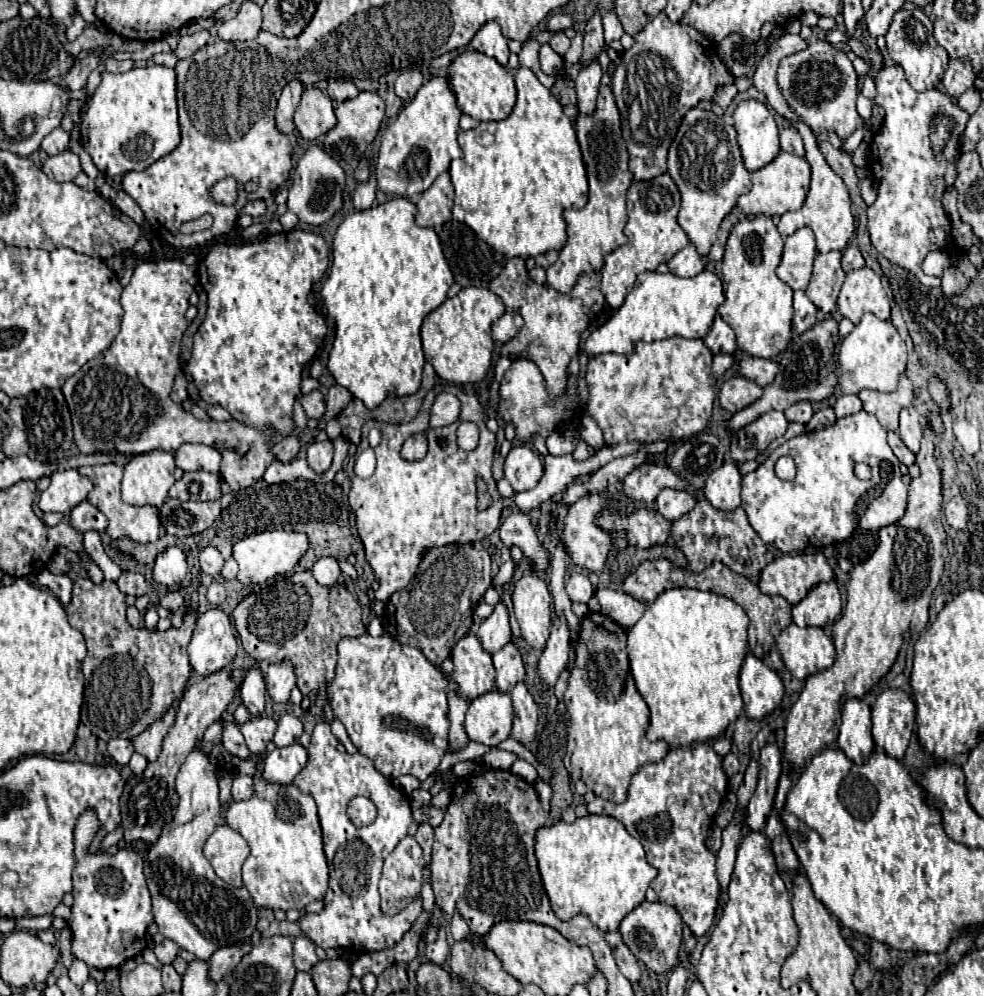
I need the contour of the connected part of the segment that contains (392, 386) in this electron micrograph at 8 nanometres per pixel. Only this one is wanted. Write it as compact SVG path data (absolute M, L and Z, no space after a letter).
M395 198L381 206L349 214L333 238L333 266L321 288L327 312L335 320L335 342L329 352L327 370L339 386L347 388L367 408L377 408L387 396L411 396L417 392L425 364L419 328L423 318L447 298L453 284L439 236L431 228L419 228L415 214L417 208L413 202Z

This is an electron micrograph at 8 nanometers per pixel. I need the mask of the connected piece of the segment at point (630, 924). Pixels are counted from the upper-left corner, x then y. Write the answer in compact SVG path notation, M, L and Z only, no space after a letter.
M641 902L635 910L631 910L621 926L621 938L627 944L627 948L633 952L633 956L647 966L647 970L653 970L657 974L671 972L673 966L677 964L677 954L681 948L681 930L683 930L683 920L677 914L675 908L669 908L669 904L661 902Z

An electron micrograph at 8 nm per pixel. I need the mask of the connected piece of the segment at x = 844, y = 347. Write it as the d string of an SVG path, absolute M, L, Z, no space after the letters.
M863 314L861 322L849 332L839 348L841 368L841 394L857 394L863 388L877 392L893 392L899 376L905 372L907 348L895 326L887 320L879 320L873 314Z

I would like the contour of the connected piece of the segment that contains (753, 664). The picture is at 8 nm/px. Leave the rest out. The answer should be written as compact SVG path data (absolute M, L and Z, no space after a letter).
M747 652L745 656L739 686L745 702L745 714L753 720L759 720L773 712L773 708L783 698L781 678L753 652Z

